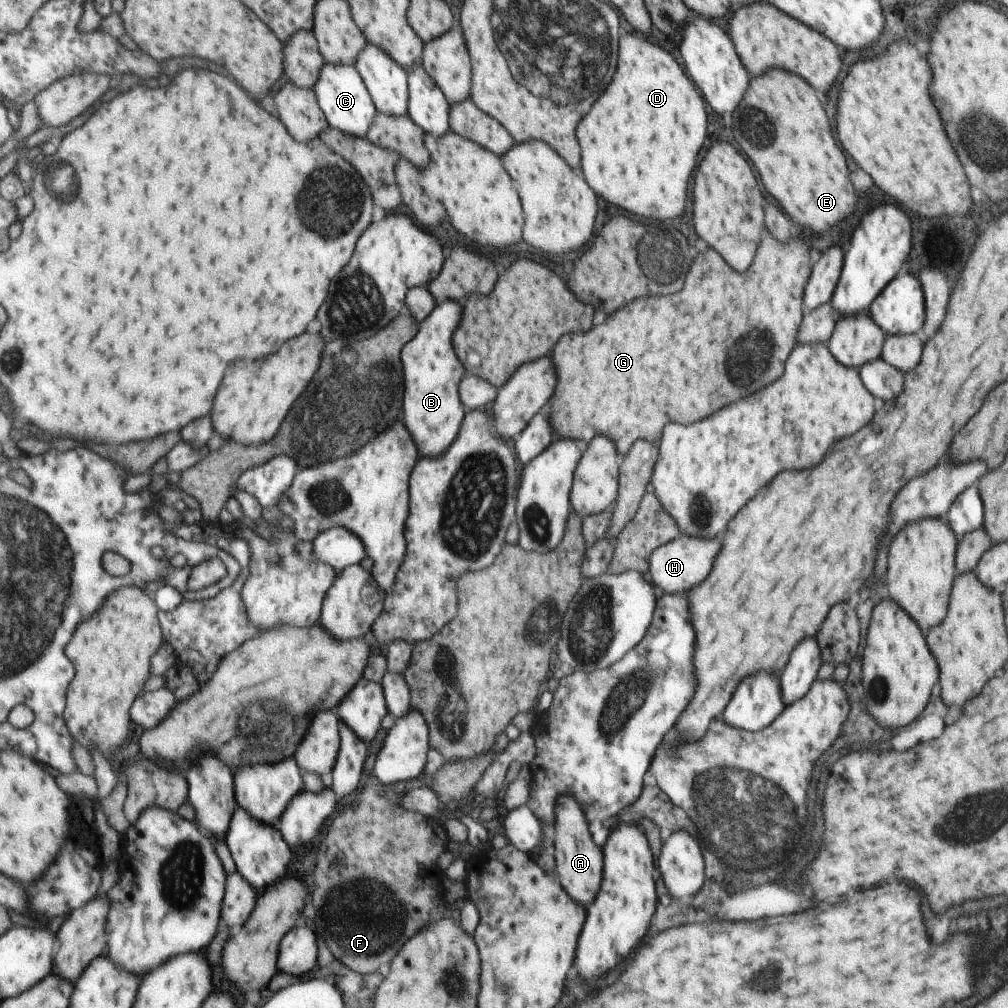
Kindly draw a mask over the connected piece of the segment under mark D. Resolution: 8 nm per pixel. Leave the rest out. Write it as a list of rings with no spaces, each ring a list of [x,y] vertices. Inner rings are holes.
[[[621,34],[621,38],[618,38],[618,56],[616,60],[615,74],[613,74],[613,80],[609,82],[607,90],[601,94],[601,100],[597,100],[597,104],[591,104],[589,112],[579,120],[574,134],[577,139],[580,150],[580,168],[579,173],[589,176],[589,188],[593,188],[593,192],[597,192],[597,196],[601,196],[605,202],[633,214],[633,216],[639,216],[639,218],[649,218],[649,220],[671,220],[675,216],[679,216],[683,212],[683,206],[685,206],[685,196],[687,196],[687,182],[695,170],[695,158],[697,158],[697,152],[701,150],[701,144],[703,144],[703,138],[705,138],[705,122],[707,122],[707,116],[705,116],[705,110],[703,110],[703,100],[701,96],[697,94],[695,90],[695,84],[691,84],[692,78],[688,74],[683,74],[683,70],[675,64],[675,60],[661,48],[649,44],[645,38],[637,36],[637,34]]]

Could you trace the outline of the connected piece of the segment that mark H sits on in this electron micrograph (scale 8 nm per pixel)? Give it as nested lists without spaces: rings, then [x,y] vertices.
[[[679,534],[676,539],[662,544],[652,552],[647,574],[653,580],[654,586],[661,588],[664,593],[685,592],[691,586],[699,584],[709,574],[709,568],[717,550],[719,550],[719,542],[713,538],[703,540],[703,538],[691,538],[691,536]]]

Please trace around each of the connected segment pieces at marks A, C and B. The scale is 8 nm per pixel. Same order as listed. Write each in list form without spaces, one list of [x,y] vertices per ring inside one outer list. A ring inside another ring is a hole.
[[[560,796],[556,800],[556,819],[553,820],[553,847],[555,874],[563,886],[577,904],[588,907],[596,895],[599,894],[601,879],[603,878],[602,849],[597,848],[589,834],[587,824],[583,818],[583,810],[571,796]]]
[[[326,62],[314,90],[331,127],[348,133],[349,136],[357,136],[357,138],[367,135],[368,128],[375,120],[376,106],[353,64]]]
[[[455,300],[437,302],[433,310],[420,322],[421,332],[405,343],[401,351],[404,364],[405,396],[404,415],[401,416],[405,428],[416,442],[419,456],[437,458],[443,455],[455,442],[463,418],[463,406],[459,396],[459,378],[463,376],[463,366],[457,362],[452,336],[459,327],[459,312]]]

